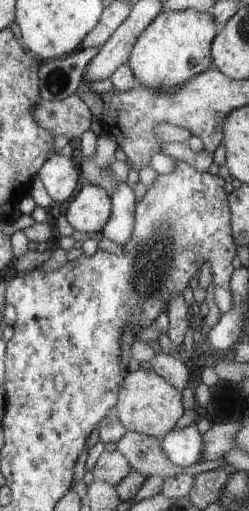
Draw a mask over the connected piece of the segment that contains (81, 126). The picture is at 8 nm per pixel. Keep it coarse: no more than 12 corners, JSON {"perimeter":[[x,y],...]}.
{"perimeter":[[75,94],[40,97],[31,114],[42,129],[69,140],[90,129],[93,116]]}

